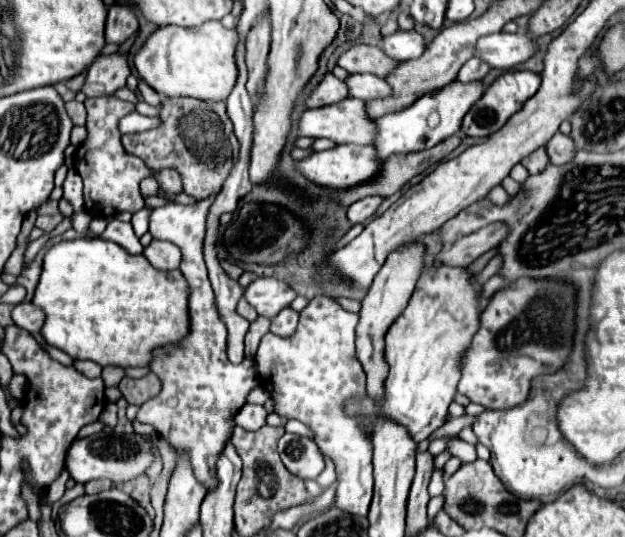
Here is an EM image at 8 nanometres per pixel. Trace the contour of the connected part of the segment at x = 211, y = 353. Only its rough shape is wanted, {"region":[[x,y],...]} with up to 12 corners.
{"region":[[214,198],[150,214],[182,250],[190,334],[158,350],[162,390],[140,406],[196,480],[216,460],[258,384],[226,356],[202,242]]}

